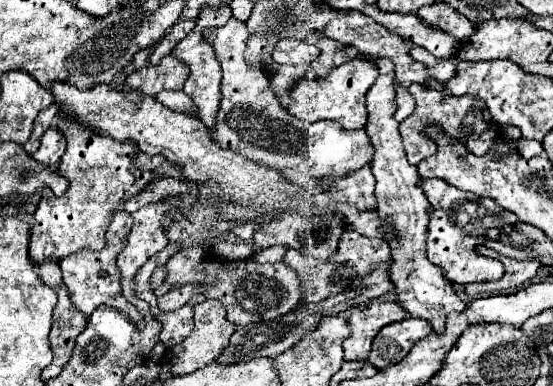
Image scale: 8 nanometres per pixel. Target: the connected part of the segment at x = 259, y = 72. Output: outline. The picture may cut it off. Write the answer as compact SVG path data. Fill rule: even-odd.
M230 18L224 26L206 28L204 40L212 44L216 60L222 66L222 100L216 116L216 126L210 130L220 146L238 150L242 156L280 170L290 182L300 184L306 176L346 176L370 162L374 148L366 130L344 130L338 122L302 122L290 116L270 88L270 78L262 68L246 64L244 50L248 28L244 22Z

